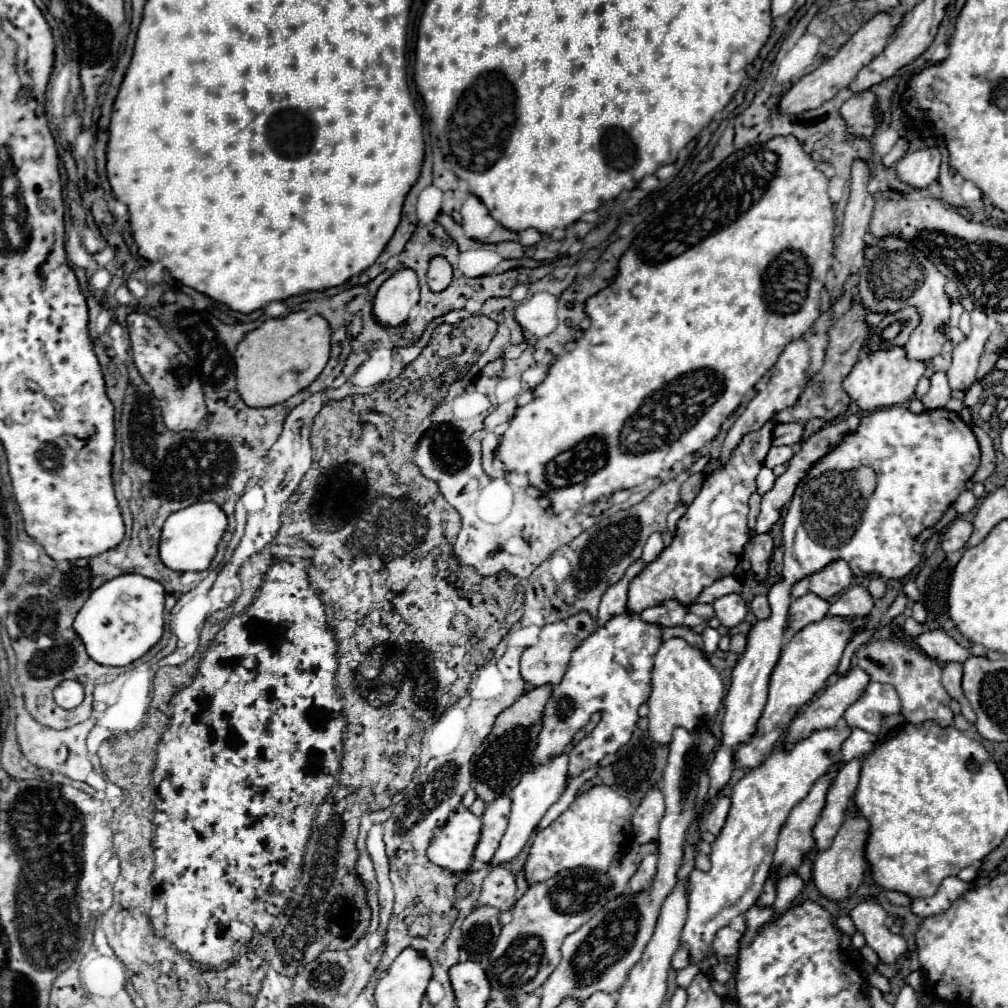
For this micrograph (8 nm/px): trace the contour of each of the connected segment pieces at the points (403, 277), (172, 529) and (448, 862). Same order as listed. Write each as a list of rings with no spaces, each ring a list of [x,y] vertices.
[[[400,269],[396,271],[392,277],[388,277],[382,287],[378,289],[376,293],[376,299],[374,299],[374,315],[376,319],[382,323],[382,325],[390,325],[390,327],[396,327],[400,323],[404,323],[408,319],[408,313],[410,309],[418,303],[418,277],[412,269]]]
[[[200,501],[194,503],[192,507],[180,509],[176,513],[172,513],[162,527],[162,535],[160,535],[160,561],[172,569],[172,571],[206,571],[210,561],[216,555],[216,547],[226,531],[226,515],[224,511],[212,503],[212,501]]]
[[[456,811],[432,837],[426,849],[428,859],[448,871],[464,873],[472,863],[472,853],[480,837],[480,829],[480,817],[470,811]]]

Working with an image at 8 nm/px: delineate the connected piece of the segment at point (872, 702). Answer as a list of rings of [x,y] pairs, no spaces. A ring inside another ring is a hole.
[[[870,681],[864,695],[848,707],[844,719],[850,727],[860,727],[872,735],[878,735],[878,723],[886,717],[900,713],[900,699],[892,685]]]

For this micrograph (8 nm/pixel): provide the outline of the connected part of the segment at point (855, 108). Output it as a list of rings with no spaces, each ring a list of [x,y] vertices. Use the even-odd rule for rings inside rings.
[[[870,91],[856,93],[850,99],[846,99],[840,107],[840,115],[846,123],[846,131],[854,137],[868,139],[876,127],[876,121],[872,117],[874,107],[876,107],[876,97]]]

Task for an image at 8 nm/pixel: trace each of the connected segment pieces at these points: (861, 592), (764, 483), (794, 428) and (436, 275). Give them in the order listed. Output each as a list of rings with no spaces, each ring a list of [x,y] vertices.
[[[854,585],[848,591],[844,591],[838,601],[834,601],[830,605],[828,617],[840,617],[840,619],[866,619],[870,615],[874,607],[874,599],[870,597],[870,593],[860,587]]]
[[[762,467],[760,473],[758,473],[758,477],[756,477],[756,489],[758,489],[758,493],[764,495],[766,491],[770,491],[772,485],[774,485],[774,479],[776,479],[776,475],[772,473],[772,469]]]
[[[780,423],[772,429],[772,445],[800,445],[802,425],[798,423]]]
[[[436,255],[430,259],[430,269],[428,269],[428,285],[432,291],[442,291],[450,285],[452,281],[452,265],[446,261],[446,257]]]

